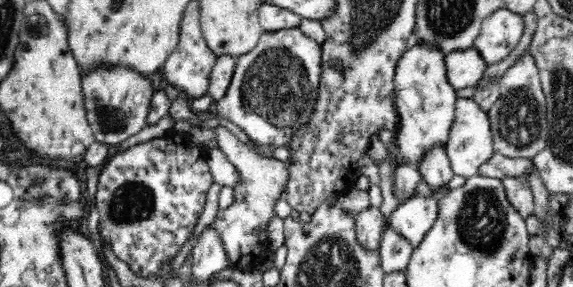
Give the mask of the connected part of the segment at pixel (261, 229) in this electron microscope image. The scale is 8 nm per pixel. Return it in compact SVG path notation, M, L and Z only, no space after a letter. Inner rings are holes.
M217 126L215 132L219 136L219 149L223 151L239 174L239 181L232 187L233 203L227 209L219 210L214 221L217 232L223 238L229 264L232 267L235 257L245 255L249 249L253 249L255 241L267 243L269 221L275 217L275 203L285 193L290 172L288 163L260 155L253 148L238 140L237 136L231 134L225 126Z

